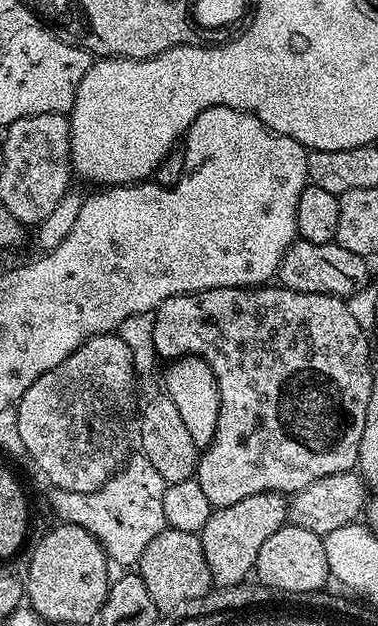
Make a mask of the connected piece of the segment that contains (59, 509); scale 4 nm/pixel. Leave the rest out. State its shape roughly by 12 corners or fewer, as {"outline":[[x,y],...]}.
{"outline":[[144,454],[90,493],[50,491],[55,518],[135,566],[167,526]]}

